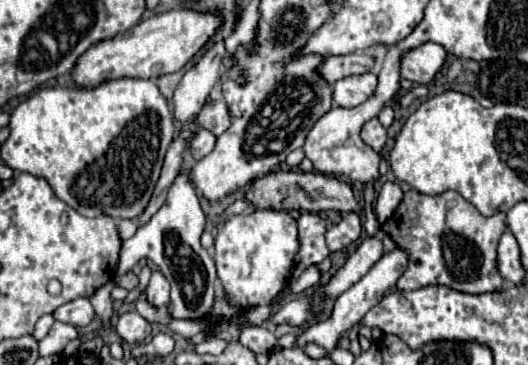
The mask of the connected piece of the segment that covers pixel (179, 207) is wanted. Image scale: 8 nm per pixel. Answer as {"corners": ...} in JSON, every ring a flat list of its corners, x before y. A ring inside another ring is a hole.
{"corners":[[180,174,172,184,164,206,142,226,138,232,122,242,118,274,132,270,142,258,152,260,158,270,170,282,170,316,174,320,206,320,212,316,212,306,216,298,216,268,214,260,200,244,204,230,204,212,200,208,194,186,188,182,186,174]]}

